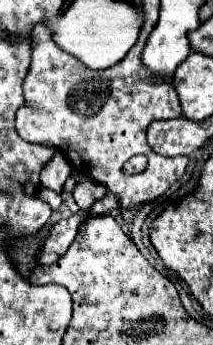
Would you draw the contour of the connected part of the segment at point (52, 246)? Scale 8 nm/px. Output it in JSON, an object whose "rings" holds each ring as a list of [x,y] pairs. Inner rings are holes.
{"rings":[[[81,209],[79,213],[75,213],[75,215],[67,217],[67,219],[61,219],[59,223],[55,223],[51,227],[49,235],[45,237],[43,247],[37,253],[37,263],[39,265],[55,263],[69,249],[69,245],[73,243],[75,235],[77,235],[77,229],[79,229],[81,221],[87,219],[87,215],[89,215],[89,209]]]}

